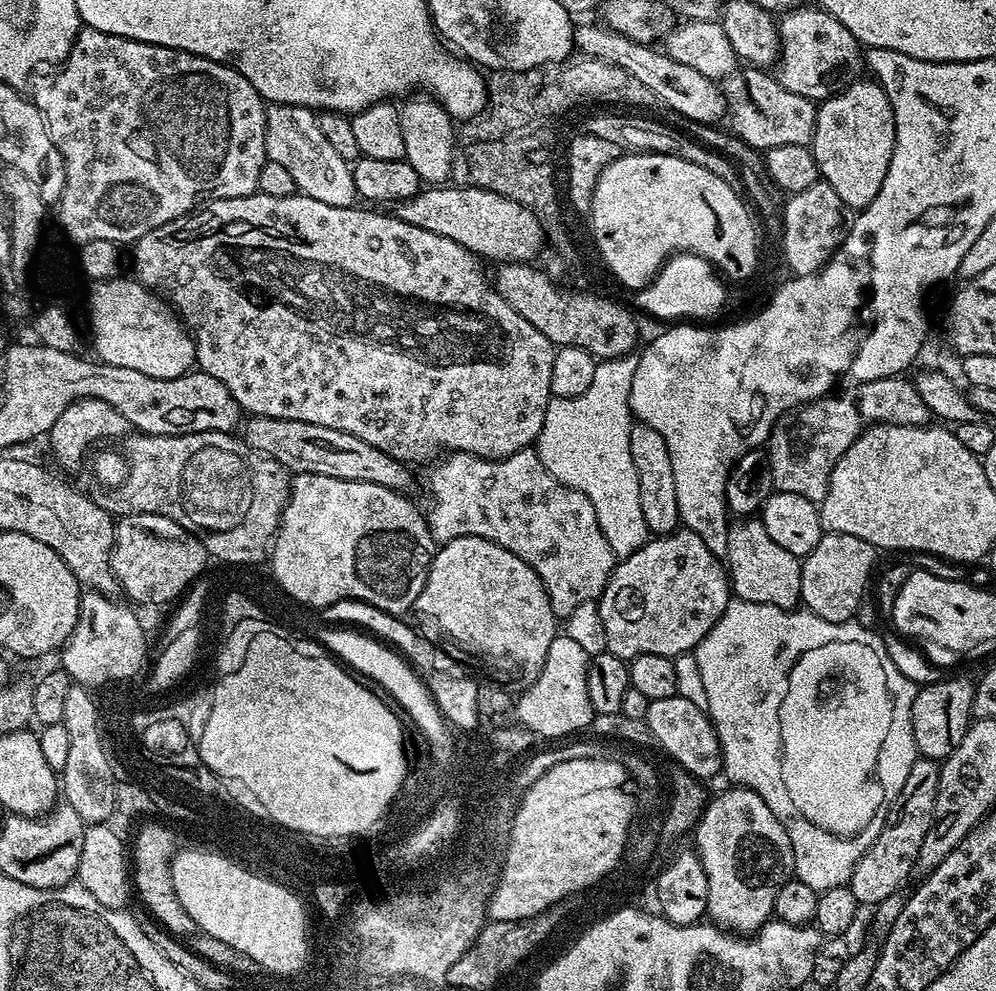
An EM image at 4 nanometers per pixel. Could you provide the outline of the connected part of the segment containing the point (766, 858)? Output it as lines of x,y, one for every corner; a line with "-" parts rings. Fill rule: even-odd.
728,786
725,792
718,793
713,800
711,797
705,803
704,811
695,821
695,832
694,851
706,870
706,886
710,886
707,919
717,928
733,934
756,933
773,915
776,889
793,879
796,863
790,834
786,834
782,822
774,818
774,810
770,810
770,806
766,806
766,802
762,802
762,798
754,794
754,790
739,786

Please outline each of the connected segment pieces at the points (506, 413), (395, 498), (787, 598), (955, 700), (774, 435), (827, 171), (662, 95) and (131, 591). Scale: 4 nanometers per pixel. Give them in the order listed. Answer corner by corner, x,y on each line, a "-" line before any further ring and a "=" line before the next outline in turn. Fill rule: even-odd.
253,194
242,198
212,202
199,210
189,212
187,216
179,216
154,230
150,230
150,234
146,234
142,239
135,241
137,272
135,275
145,288
152,289
157,296
167,301
178,313
192,339
196,342
196,364
199,371
210,374
210,378
218,378
218,382
222,382
222,386
226,386
226,390
230,390
230,394
238,402
238,406
248,416
286,418
294,422
314,422
314,426
330,426
330,430
346,430
346,434
354,434
354,438
362,438
362,442
370,442
370,446
378,446
378,450
390,454
396,460
405,462
428,459
431,461
441,454
454,452
474,454
487,460
500,460
501,457
521,452
524,448
532,448
540,436
542,422
546,418
546,406
549,400
553,399
550,390
550,373
554,370
554,354
557,345
552,344
550,338
546,338
546,334
542,334
542,330
530,326
530,322
526,322
526,318
522,318
522,314
518,314
518,310
514,310
514,306
510,306
510,302
506,302
506,298
502,298
502,294
496,292
495,283
490,279
489,273
488,276
484,273
483,266
485,267
485,265
482,263
481,257
477,256
475,252
466,250
461,244
450,238
442,238
442,234
430,234
430,230
422,230
422,226
410,226
410,222
402,222
395,214
388,213
387,216
384,213
387,211
376,210
380,212
371,212
368,208
371,207
326,206
326,202
318,202
303,194
287,196
286,198
270,198
269,196
=
296,474
291,477
290,480
290,491
288,494
288,501
286,502
286,506
284,507
284,513
282,514
282,518
280,519
280,529
276,531
276,538
274,543
270,548
270,560
272,556
272,576
274,579
280,583
280,588
285,592
288,596
293,596
294,599
297,600
300,604
309,604
312,608
320,608
320,610
327,609
328,605
336,604
340,600
361,600
363,604
369,604
370,606
374,606
378,610
382,610
383,612
389,612
392,616
400,618
405,614
411,613
413,609
416,608
416,599
422,594
422,586
426,586
426,578
428,577
428,571
430,570
430,566
432,565
432,557
436,554
436,549
438,547
435,540
432,539
432,535
430,534
430,530
428,529
428,521
426,519
425,513
423,511
420,512
415,508
414,505
408,501
409,497
407,495
395,492
394,490
390,490
386,486
374,486
374,482
346,482
346,478
326,478
322,474
=
740,518
729,523
726,538
726,571
730,581
730,592
735,599
789,610
795,609
801,603
801,563
801,557
790,554
790,550
782,550
782,546
778,546
778,542
774,542
774,538
766,534
766,526
759,518
=
956,676
953,680
941,678
933,684
923,685
912,703
912,733
917,753
925,760
943,762
962,742
968,725
972,723
974,684
970,679
=
887,376
874,382
852,384
845,392
837,391
821,400
801,404
781,416
772,427
766,445
773,489
822,501
826,498
826,490
830,490
830,474
838,458
850,450
865,428
874,424
928,424
933,419
931,410
922,402
922,394
918,394
915,383
904,379
908,378
=
857,78
849,88
835,92
828,100
819,101
810,145
819,179
830,185
838,198
853,210
870,206
878,190
882,190
896,145
890,98
875,79
864,79
=
577,23
572,30
572,42
577,53
598,58
602,62
610,62
614,66
622,66
626,74
634,74
646,90
657,100
661,100
668,108
677,112
677,117
686,120
696,120
699,124
716,124
726,116
726,101
721,85
715,80
706,78
706,74
698,74
691,66
683,62
674,62
668,53
659,47
649,44
640,44
603,23
=
128,512
116,520
112,572
123,595
129,596
129,601
164,604
176,595
179,597
200,576
198,574
203,570
204,563
209,563
209,560
208,553
196,536
191,536
185,528
178,526
178,522
162,514

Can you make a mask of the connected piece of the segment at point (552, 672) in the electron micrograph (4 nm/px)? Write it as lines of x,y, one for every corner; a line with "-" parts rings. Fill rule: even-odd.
558,634
550,642
550,651
542,672
529,688
523,689
514,704
515,718
523,727
536,732
540,738
546,736
568,736
591,725
593,718
590,690
586,690
586,674
590,658
574,638

